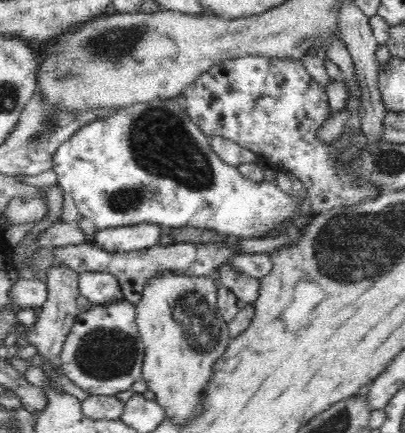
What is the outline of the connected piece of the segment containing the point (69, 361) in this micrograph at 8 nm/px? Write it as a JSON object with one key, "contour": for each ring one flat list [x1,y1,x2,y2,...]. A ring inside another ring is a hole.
{"contour":[[125,298,106,304,94,304,94,308,86,312,79,310,76,314,76,320,61,350,62,372,89,394,112,396,131,389,132,384,141,378,144,354,145,346,137,327,136,305]]}

